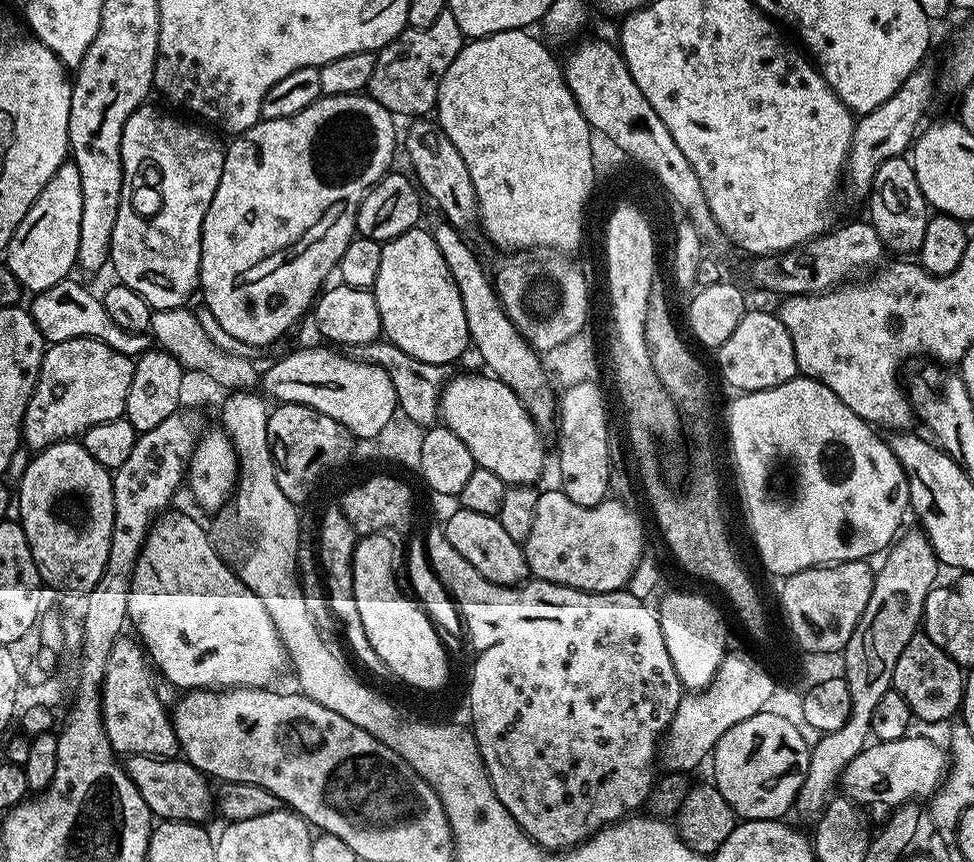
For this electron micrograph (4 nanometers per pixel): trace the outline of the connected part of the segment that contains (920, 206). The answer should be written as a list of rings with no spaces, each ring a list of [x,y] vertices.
[[[895,156],[882,162],[882,166],[878,166],[872,190],[868,193],[866,207],[868,207],[867,219],[874,226],[878,238],[889,253],[919,253],[930,219],[930,209],[918,186],[918,178],[912,169],[911,159]]]

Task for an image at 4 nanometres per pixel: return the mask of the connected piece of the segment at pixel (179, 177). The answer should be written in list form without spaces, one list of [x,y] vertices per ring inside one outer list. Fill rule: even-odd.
[[[142,106],[138,110],[134,110],[134,114],[130,114],[130,118],[126,118],[126,126],[122,130],[122,198],[118,206],[118,218],[114,222],[114,234],[112,235],[112,246],[110,249],[110,268],[116,271],[115,279],[121,284],[130,286],[130,290],[134,290],[138,294],[142,294],[142,298],[146,298],[146,302],[153,310],[157,309],[174,309],[185,307],[189,303],[187,301],[195,293],[198,288],[200,278],[200,239],[202,238],[202,230],[204,229],[204,219],[206,218],[206,210],[210,210],[210,202],[214,202],[214,190],[218,190],[218,182],[222,178],[222,166],[224,165],[225,145],[219,144],[210,133],[207,127],[201,126],[199,123],[187,124],[184,120],[179,120],[176,116],[171,116],[168,112],[159,112],[156,108],[148,108]]]

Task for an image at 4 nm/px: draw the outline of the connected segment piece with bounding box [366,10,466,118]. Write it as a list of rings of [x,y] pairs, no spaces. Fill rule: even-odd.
[[[445,10],[425,28],[405,28],[386,47],[376,52],[374,74],[370,74],[366,92],[377,100],[393,117],[424,118],[435,109],[438,90],[450,62],[464,49],[466,37],[454,22],[454,14]]]

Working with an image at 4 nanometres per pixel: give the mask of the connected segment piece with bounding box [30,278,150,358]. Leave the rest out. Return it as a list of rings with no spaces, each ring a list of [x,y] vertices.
[[[69,278],[50,286],[50,290],[42,290],[31,297],[30,311],[38,330],[48,344],[66,342],[74,338],[90,338],[118,350],[118,354],[133,358],[148,351],[150,340],[143,332],[122,330],[106,314],[106,306],[99,295],[96,296],[88,288],[83,288],[76,278]]]

